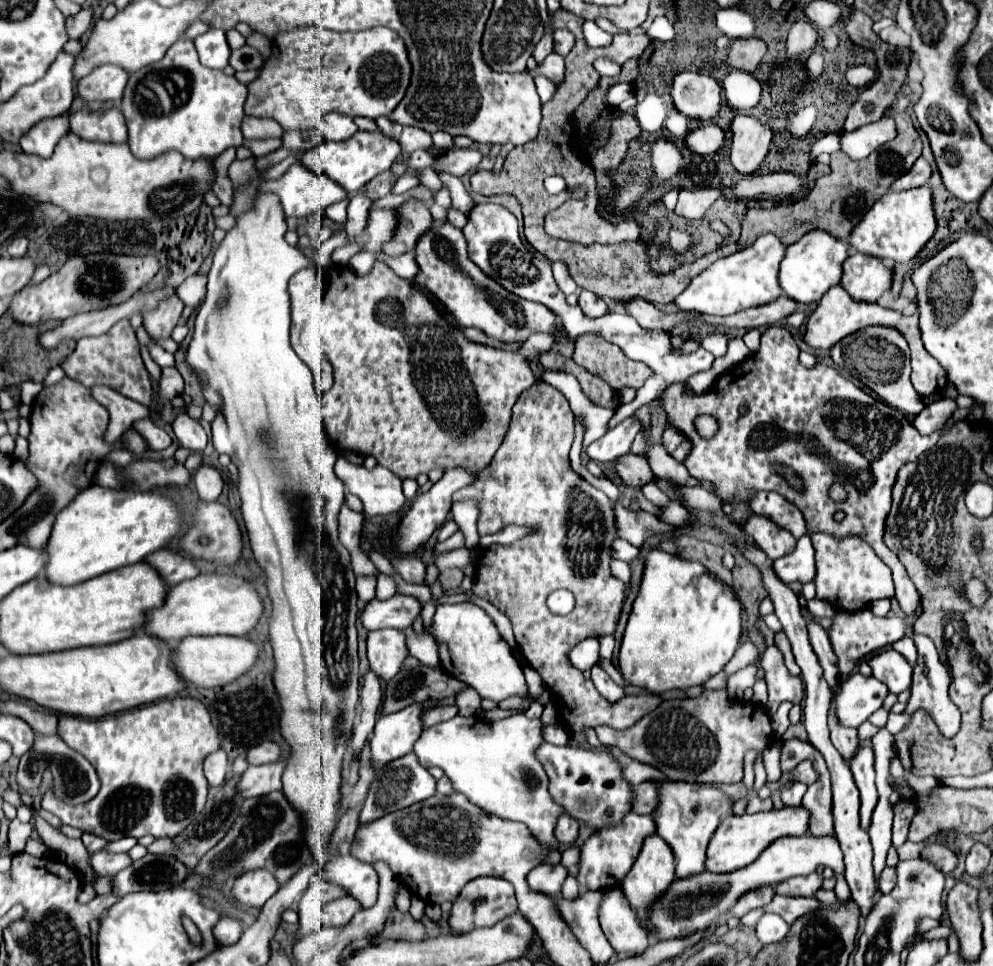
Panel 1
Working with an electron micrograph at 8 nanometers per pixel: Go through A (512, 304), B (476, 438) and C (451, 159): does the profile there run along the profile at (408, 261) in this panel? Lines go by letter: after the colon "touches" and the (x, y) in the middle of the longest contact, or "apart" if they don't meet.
A: touches (416, 266)
B: touches (394, 271)
C: apart

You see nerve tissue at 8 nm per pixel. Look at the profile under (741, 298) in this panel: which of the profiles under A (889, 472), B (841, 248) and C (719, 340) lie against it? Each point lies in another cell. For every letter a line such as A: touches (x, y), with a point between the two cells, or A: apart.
A: touches (730, 313)
B: touches (778, 271)
C: apart

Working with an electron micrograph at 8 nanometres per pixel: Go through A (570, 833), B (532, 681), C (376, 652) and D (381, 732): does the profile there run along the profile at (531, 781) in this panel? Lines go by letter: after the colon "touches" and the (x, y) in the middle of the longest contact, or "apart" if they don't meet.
A: touches (555, 826)
B: apart
C: apart
D: touches (416, 739)

